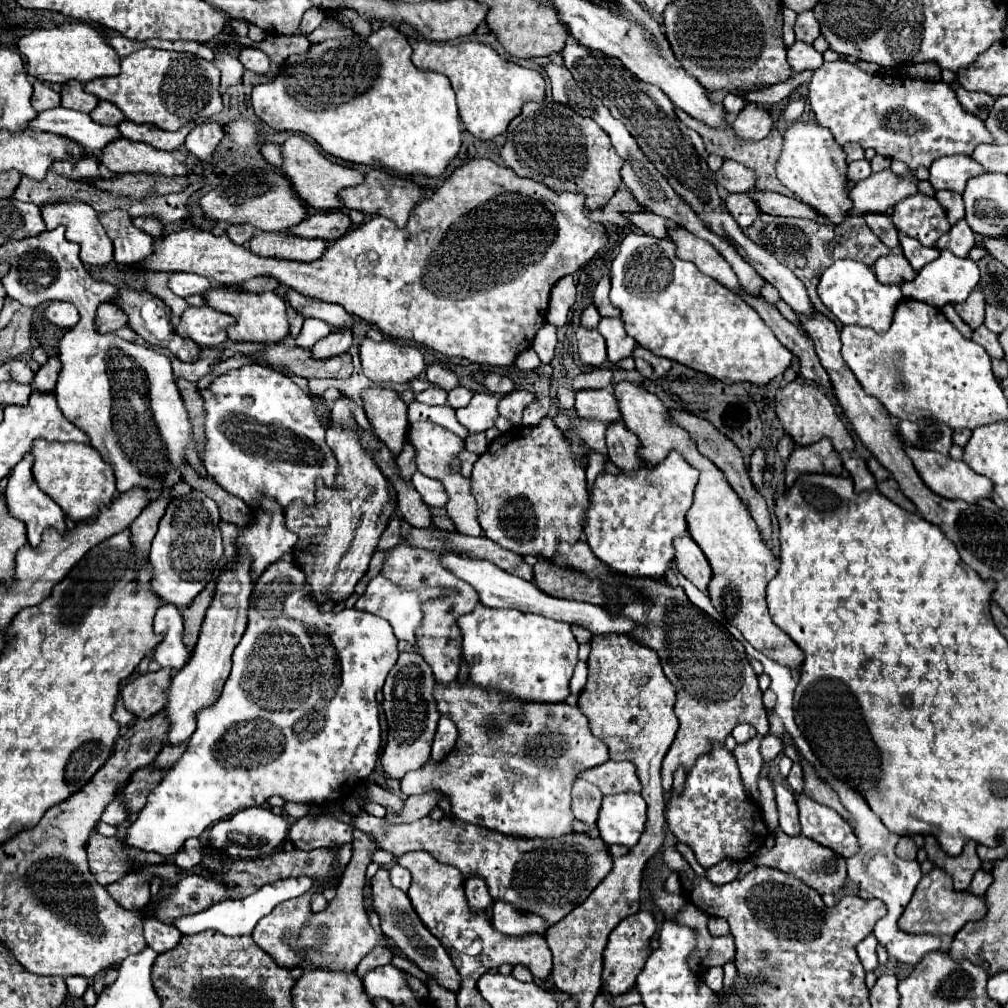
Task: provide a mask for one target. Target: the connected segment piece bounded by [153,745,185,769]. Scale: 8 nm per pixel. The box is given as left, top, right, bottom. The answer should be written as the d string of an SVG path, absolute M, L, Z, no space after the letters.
M165 745L165 747L161 749L161 753L157 755L157 759L153 761L153 765L159 767L159 769L171 767L171 763L175 763L175 759L179 757L179 753L183 753L183 747L185 747L185 745L181 745L181 747L169 747L169 745Z

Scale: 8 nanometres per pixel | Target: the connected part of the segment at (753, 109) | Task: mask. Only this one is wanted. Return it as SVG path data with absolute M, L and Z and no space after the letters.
M753 103L745 105L745 109L733 121L733 131L737 139L743 141L759 141L771 131L771 127L773 127L771 115L763 107Z

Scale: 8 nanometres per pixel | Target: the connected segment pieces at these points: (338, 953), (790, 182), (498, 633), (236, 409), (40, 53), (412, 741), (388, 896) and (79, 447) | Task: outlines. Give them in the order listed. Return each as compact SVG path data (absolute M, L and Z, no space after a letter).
M353 827L353 857L339 881L337 895L333 901L329 901L329 907L321 913L315 913L311 917L309 927L303 929L303 935L299 937L299 951L303 951L303 969L313 967L331 967L341 971L355 971L359 961L375 947L379 941L383 941L381 935L371 927L365 911L365 869L371 863L371 855L375 851L375 841L369 835L363 835L363 831Z
M793 121L783 133L783 149L777 159L777 179L789 187L803 203L815 207L821 215L827 215L831 223L841 223L851 209L851 199L847 199L847 163L845 151L835 143L827 127Z
M477 601L471 613L459 617L457 627L461 631L461 655L469 669L467 677L477 687L495 689L501 695L523 701L527 699L531 703L563 703L569 697L569 685L571 693L579 695L587 683L587 665L583 661L577 663L577 639L573 637L571 627L563 621L547 619L535 613L523 613L519 609L493 609Z
M245 365L241 369L233 369L221 377L217 377L211 387L201 391L205 399L205 453L203 465L207 473L221 485L227 493L243 499L247 507L259 509L261 497L275 499L283 511L291 507L295 501L303 501L307 507L313 507L317 479L321 477L325 487L337 487L337 471L339 463L325 443L325 427L317 419L315 403L309 393L305 393L299 385L293 383L291 377L271 371L263 365Z
M65 23L53 29L35 29L19 39L19 51L27 59L27 73L43 83L89 83L97 77L111 77L119 73L119 57L107 41L85 23Z
M415 651L401 653L393 671L387 675L383 685L383 711L387 717L387 745L383 749L383 771L387 777L403 779L405 773L423 767L431 755L431 743L437 731L437 721L441 713L433 697L435 677L429 663Z
M379 869L375 873L375 877L371 881L371 897L373 897L373 909L381 917L381 931L385 933L385 937L389 937L395 943L395 947L399 947L419 969L429 973L441 987L457 991L459 989L459 973L453 967L447 951L443 949L439 939L433 937L427 931L427 927L421 923L421 919L417 917L417 913L411 907L411 901L407 897L407 893L403 893L401 889L391 885L389 871Z
M39 439L33 445L33 477L37 485L63 509L63 513L75 523L91 521L99 515L101 505L109 505L115 493L115 475L107 463L103 463L101 455L91 447L75 441L67 443L49 443Z

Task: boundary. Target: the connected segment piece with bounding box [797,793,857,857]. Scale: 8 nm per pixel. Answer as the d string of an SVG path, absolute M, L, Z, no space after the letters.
M797 795L799 805L799 819L801 819L801 833L843 857L849 857L857 851L857 839L849 823L839 817L833 809L807 799L807 795Z

